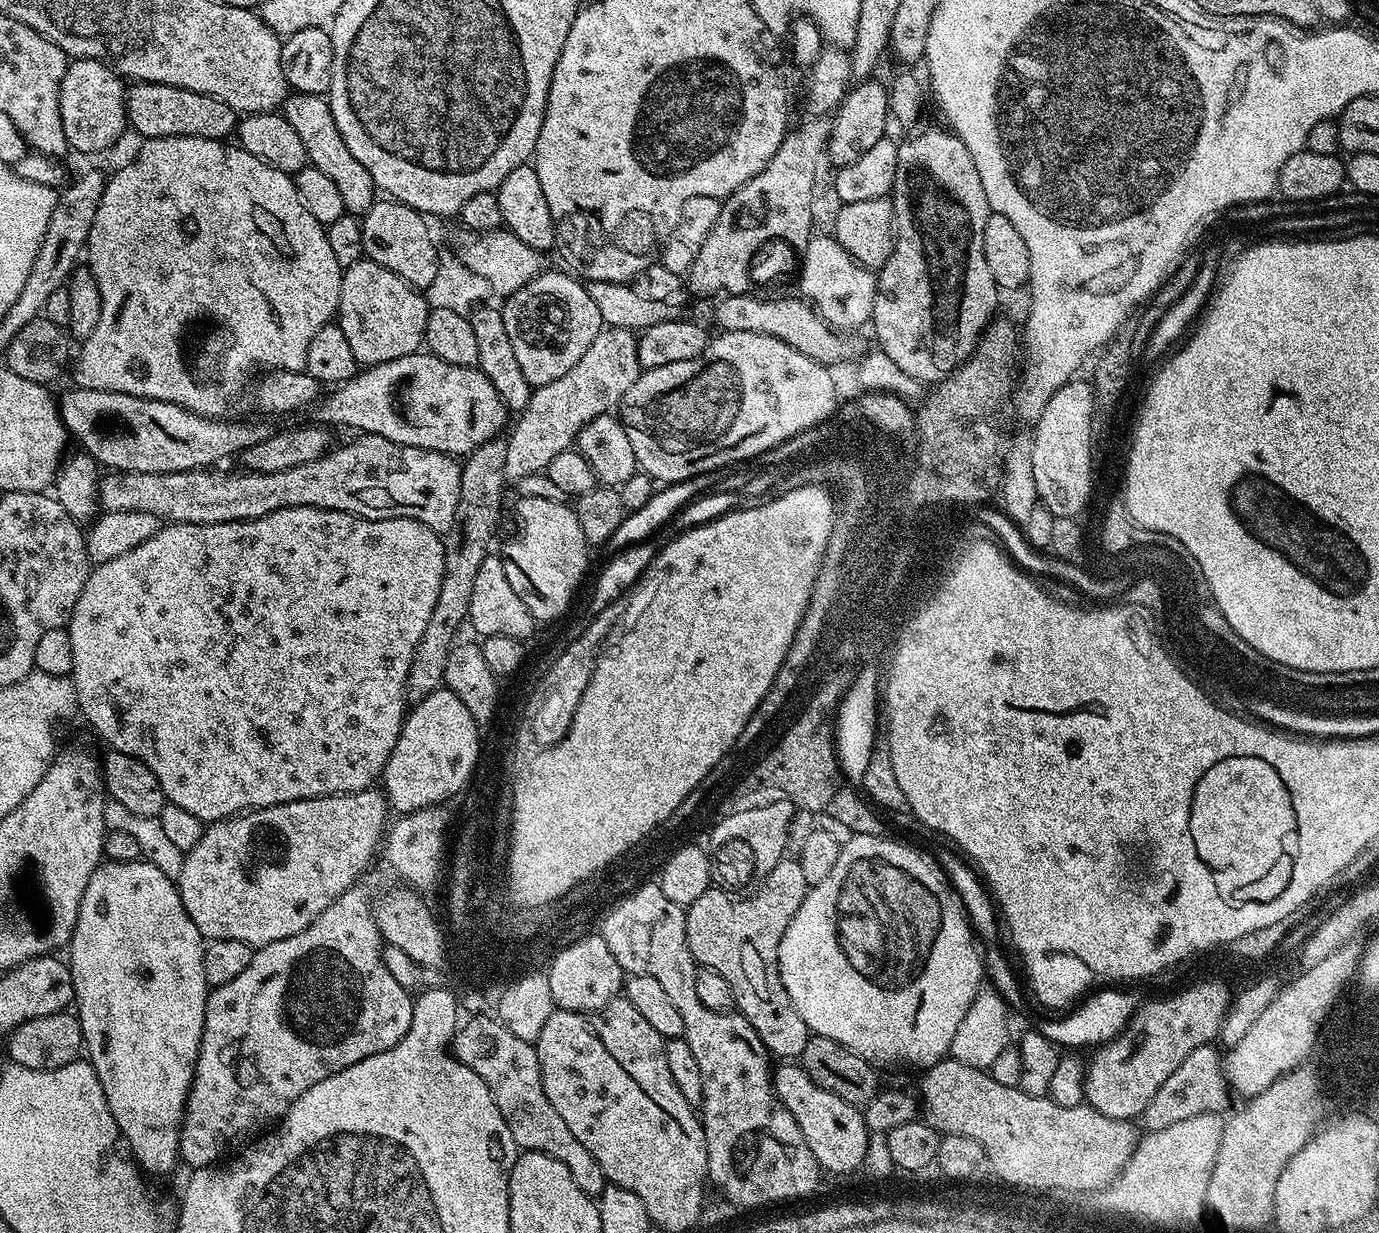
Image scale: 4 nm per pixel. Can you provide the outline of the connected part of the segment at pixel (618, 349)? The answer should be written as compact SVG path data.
M626 328L601 329L597 338L590 344L585 354L560 378L546 386L533 389L530 402L518 414L519 420L512 434L507 437L506 465L503 467L504 478L507 483L515 484L524 477L539 474L547 469L550 461L555 455L569 451L575 440L585 428L596 417L607 415L619 407L619 402L625 396L626 390L630 388L640 376L642 371L637 360L636 341L637 335Z

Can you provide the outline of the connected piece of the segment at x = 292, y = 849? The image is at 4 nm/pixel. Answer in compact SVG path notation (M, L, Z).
M373 786L363 788L360 792L341 792L339 796L315 796L309 800L295 800L265 808L253 808L247 812L241 812L238 816L230 816L226 820L209 823L205 827L202 838L198 838L198 846L194 846L184 853L184 865L178 881L182 906L186 906L186 914L190 914L194 926L198 926L205 941L237 940L246 942L252 945L253 949L257 949L264 948L270 942L290 938L310 927L314 918L318 918L318 914L322 914L322 910L326 910L326 906L333 904L347 888L353 887L359 881L356 879L367 870L372 855L378 852L385 839L386 825L389 823L388 812L390 813L390 805L383 791L379 787Z

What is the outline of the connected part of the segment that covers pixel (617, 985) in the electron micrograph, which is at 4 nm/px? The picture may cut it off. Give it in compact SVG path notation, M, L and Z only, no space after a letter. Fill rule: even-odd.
M584 934L565 943L551 959L552 965L546 968L546 975L550 982L550 998L559 1011L597 1012L621 995L626 973L618 966L618 958L610 954L610 946L606 946L603 935Z

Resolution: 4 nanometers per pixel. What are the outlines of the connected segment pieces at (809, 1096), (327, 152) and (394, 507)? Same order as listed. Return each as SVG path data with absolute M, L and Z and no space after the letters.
M780 1062L777 1065L772 1074L772 1089L782 1106L794 1114L794 1122L798 1122L798 1130L802 1130L802 1138L806 1138L806 1146L810 1146L821 1169L836 1176L860 1172L864 1168L869 1136L863 1111L855 1104L842 1102L838 1094L819 1088L799 1063Z
M292 92L282 105L282 115L290 126L302 138L302 146L306 146L308 163L311 167L322 170L338 185L342 193L342 202L351 215L360 218L370 210L370 206L377 199L378 189L374 178L370 178L370 170L350 154L346 142L342 142L342 134L338 134L338 126L334 122L334 114L330 110L327 99L318 94L302 94Z
M360 434L349 444L344 444L341 448L333 447L325 452L322 458L314 462L302 462L302 466L290 466L290 470L278 470L274 474L262 474L261 472L216 472L220 470L197 470L194 472L163 472L163 474L146 474L145 472L117 472L109 471L101 479L100 494L98 504L105 512L117 512L118 510L146 510L146 514L159 516L161 521L174 524L221 524L222 522L238 522L239 520L257 520L274 510L283 508L325 508L331 512L353 512L356 516L370 518L371 520L389 520L390 518L410 518L430 526L430 530L441 534L450 530L450 522L454 522L454 510L458 510L458 490L460 489L460 470L461 465L453 457L447 456L445 452L435 452L425 448L415 448L414 446L402 446L398 442L390 442L390 438L381 436L369 436Z

